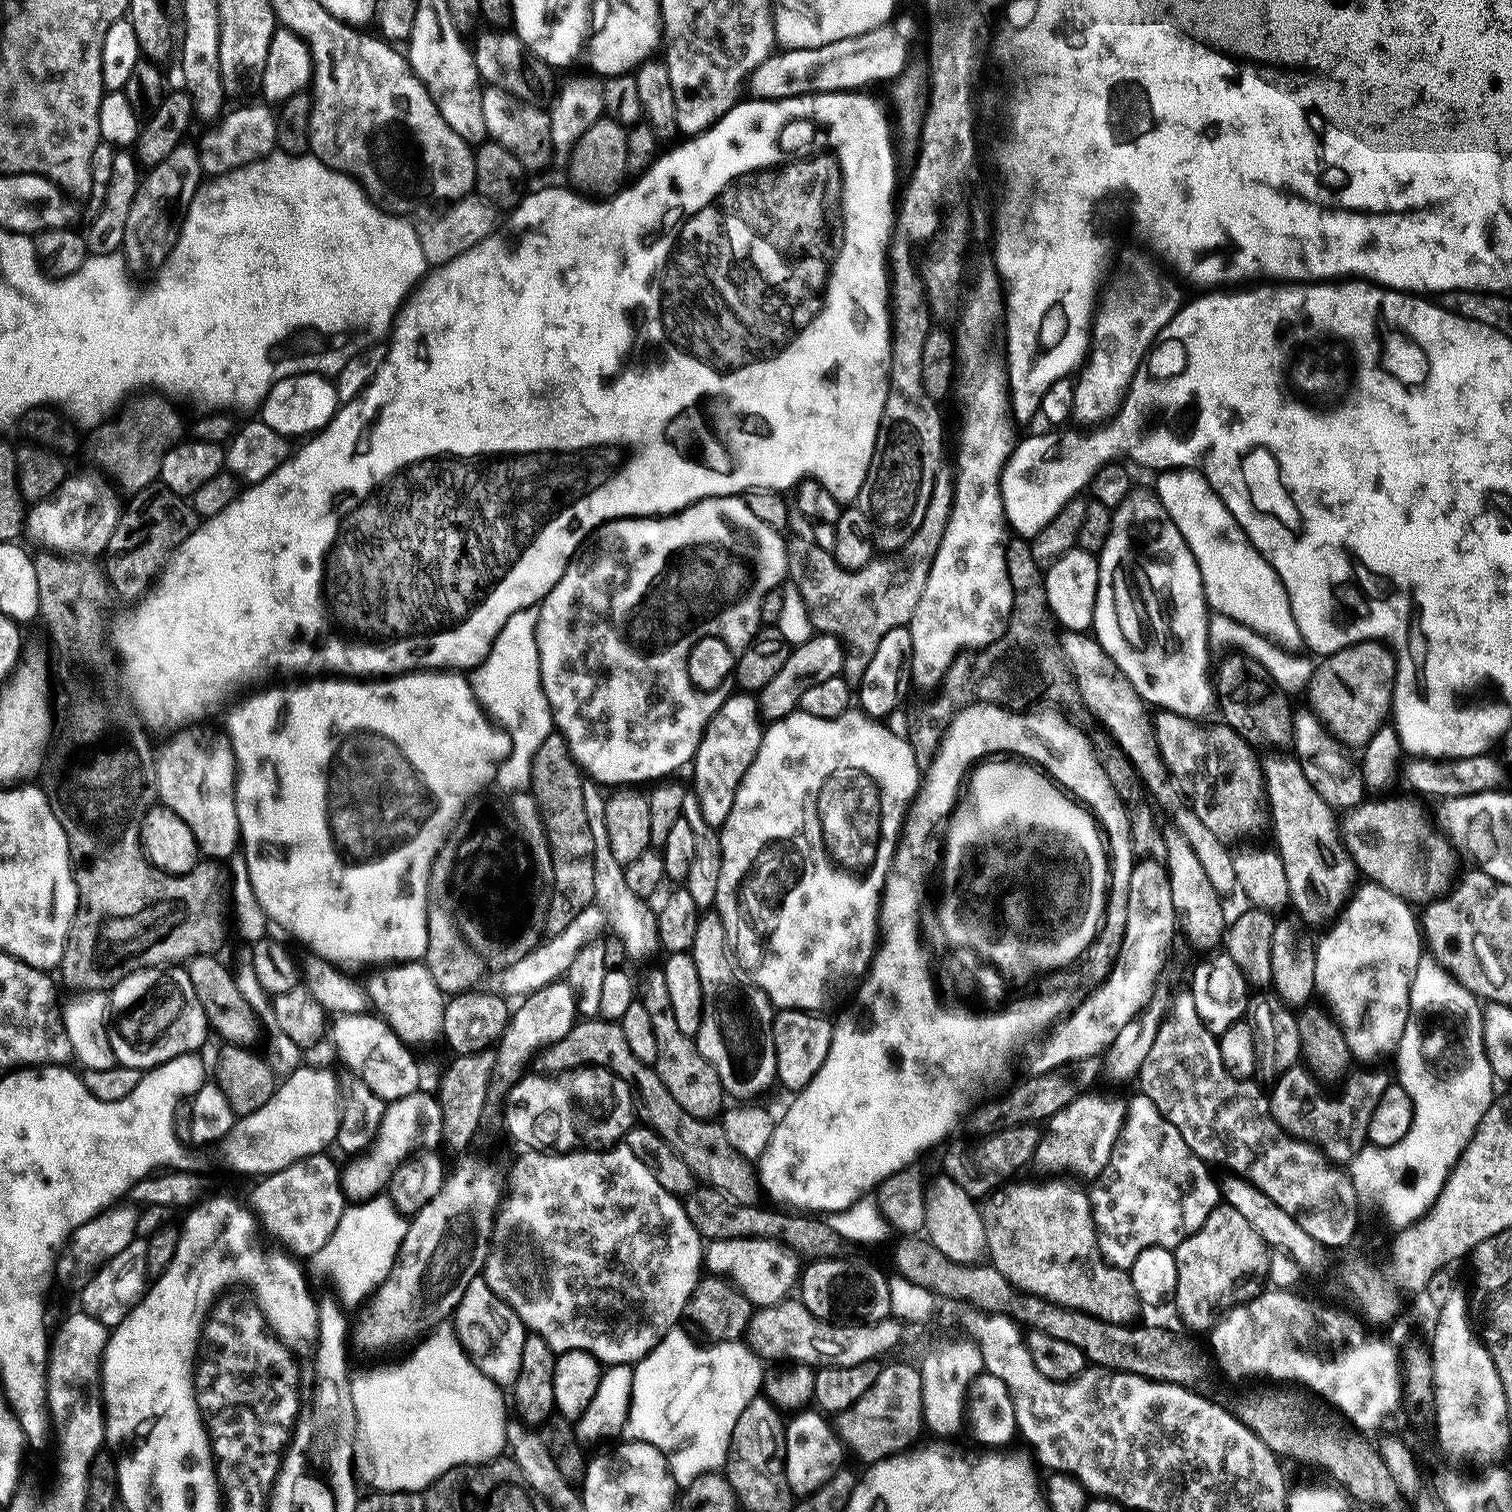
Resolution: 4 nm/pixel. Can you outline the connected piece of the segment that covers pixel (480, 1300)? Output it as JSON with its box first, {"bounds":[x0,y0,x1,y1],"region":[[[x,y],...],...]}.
{"bounds":[454,1275,526,1386],"region":[[[483,1275],[475,1276],[462,1294],[462,1302],[454,1313],[456,1337],[466,1350],[466,1354],[476,1363],[478,1370],[486,1374],[498,1386],[511,1386],[516,1383],[522,1362],[522,1346],[526,1329],[518,1314],[490,1286]]]}

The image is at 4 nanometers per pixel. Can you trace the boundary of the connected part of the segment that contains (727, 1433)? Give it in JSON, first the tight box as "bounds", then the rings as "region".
{"bounds":[622,1326,766,1482],"region":[[[677,1326],[671,1328],[669,1332],[658,1342],[658,1346],[654,1346],[654,1350],[646,1353],[642,1359],[636,1361],[632,1368],[632,1402],[628,1411],[628,1421],[624,1424],[622,1433],[625,1441],[641,1440],[647,1444],[653,1444],[659,1452],[663,1452],[668,1457],[672,1466],[672,1475],[680,1482],[691,1482],[697,1478],[703,1477],[705,1474],[712,1474],[715,1468],[723,1469],[728,1459],[728,1447],[730,1446],[730,1438],[734,1434],[734,1422],[738,1422],[738,1414],[742,1414],[742,1410],[746,1410],[746,1406],[758,1395],[762,1385],[765,1383],[766,1368],[762,1363],[761,1357],[757,1356],[747,1343],[740,1340],[727,1340],[721,1344],[708,1344],[701,1346],[693,1337],[689,1336],[683,1327]]]}

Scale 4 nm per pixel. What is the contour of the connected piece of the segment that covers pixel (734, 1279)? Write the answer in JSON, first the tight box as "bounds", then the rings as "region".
{"bounds":[702,1240,802,1306],"region":[[[709,1240],[702,1252],[702,1264],[711,1275],[734,1284],[753,1306],[777,1303],[797,1287],[802,1271],[796,1253],[788,1251],[775,1240]]]}

